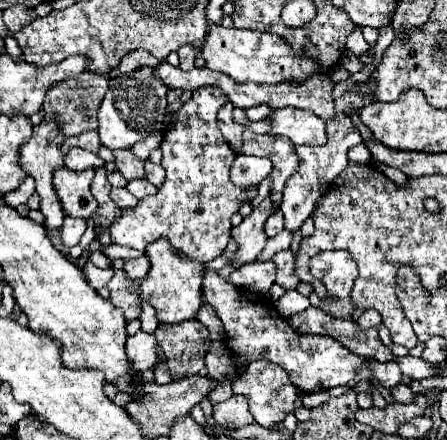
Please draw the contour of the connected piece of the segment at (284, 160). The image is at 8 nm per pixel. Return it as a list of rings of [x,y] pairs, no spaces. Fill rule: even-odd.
[[[248,128],[244,130],[242,138],[244,138],[242,154],[266,156],[272,160],[272,172],[270,172],[272,186],[268,196],[272,200],[274,210],[278,210],[284,184],[298,170],[298,158],[296,158],[296,152],[292,150],[292,142],[276,136],[258,136]]]

